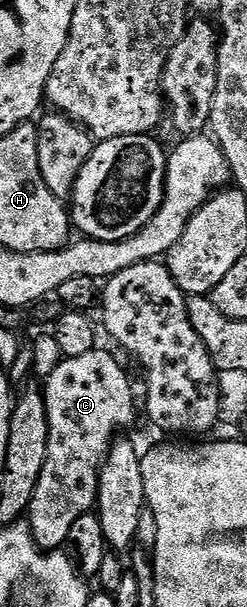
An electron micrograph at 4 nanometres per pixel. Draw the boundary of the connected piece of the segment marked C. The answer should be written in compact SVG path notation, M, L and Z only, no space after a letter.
M96 347L89 351L89 355L77 355L76 357L63 357L60 365L47 377L47 389L42 390L43 398L49 411L49 455L45 455L45 467L41 467L41 479L37 479L37 487L33 491L33 503L27 509L25 518L31 526L33 539L43 549L63 549L69 542L69 531L73 528L73 523L81 519L83 513L92 512L96 508L99 499L99 468L103 465L107 453L111 449L112 441L116 440L118 429L127 429L135 421L135 393L131 390L131 381L127 378L125 370L119 366L119 361L111 353L102 353L102 348Z

